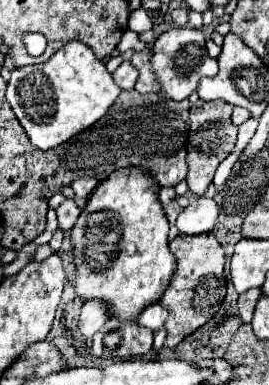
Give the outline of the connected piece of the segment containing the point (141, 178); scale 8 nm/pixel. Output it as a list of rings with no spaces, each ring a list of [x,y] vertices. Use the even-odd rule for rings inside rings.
[[[145,167],[117,169],[97,185],[71,229],[77,265],[75,291],[85,301],[103,299],[111,303],[113,315],[119,319],[137,319],[143,307],[159,301],[175,273],[177,259],[167,245],[169,223],[159,201],[159,189]]]

